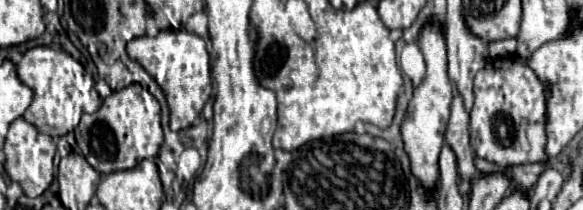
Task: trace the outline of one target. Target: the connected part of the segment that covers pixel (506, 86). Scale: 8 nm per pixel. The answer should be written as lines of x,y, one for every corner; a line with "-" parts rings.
516,57
490,59
474,77
474,107
470,111
470,145
478,157
502,167
546,161
544,89
536,73

